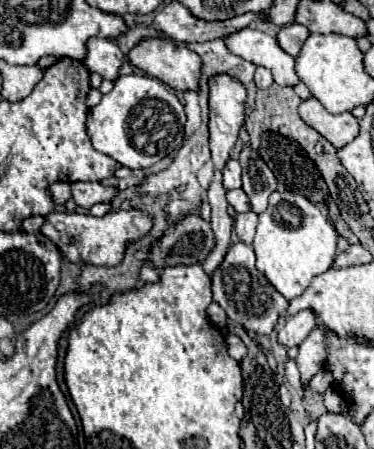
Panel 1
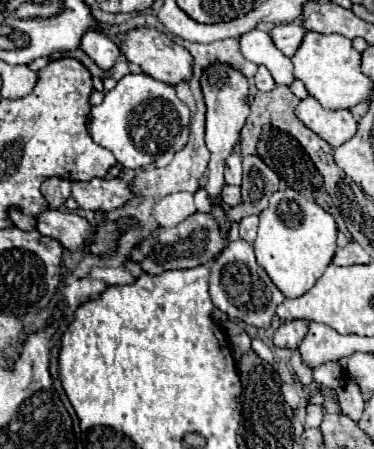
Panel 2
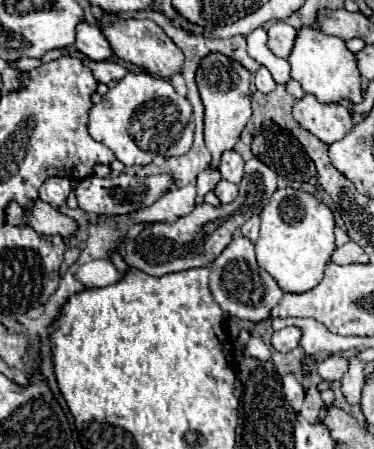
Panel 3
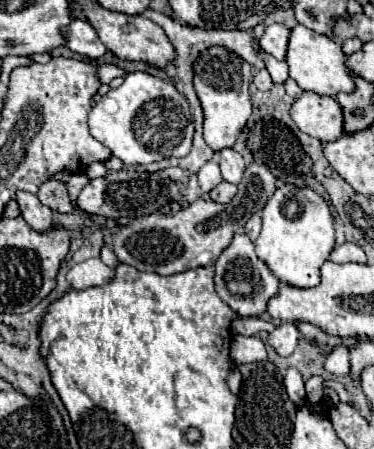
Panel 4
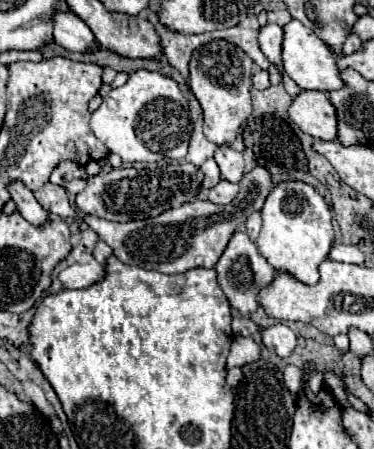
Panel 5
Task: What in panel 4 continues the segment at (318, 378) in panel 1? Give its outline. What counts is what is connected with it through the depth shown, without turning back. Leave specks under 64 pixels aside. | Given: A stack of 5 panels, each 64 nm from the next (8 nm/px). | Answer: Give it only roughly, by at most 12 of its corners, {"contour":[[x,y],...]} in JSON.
{"contour":[[338,346],[324,360],[324,370],[344,376],[350,370],[348,348]]}

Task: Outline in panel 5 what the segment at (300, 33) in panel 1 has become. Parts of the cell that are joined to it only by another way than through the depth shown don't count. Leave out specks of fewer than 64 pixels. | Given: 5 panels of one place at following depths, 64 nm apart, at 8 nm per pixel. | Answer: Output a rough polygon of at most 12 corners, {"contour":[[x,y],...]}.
{"contour":[[278,24],[260,30],[260,50],[270,64],[282,64],[284,30]]}

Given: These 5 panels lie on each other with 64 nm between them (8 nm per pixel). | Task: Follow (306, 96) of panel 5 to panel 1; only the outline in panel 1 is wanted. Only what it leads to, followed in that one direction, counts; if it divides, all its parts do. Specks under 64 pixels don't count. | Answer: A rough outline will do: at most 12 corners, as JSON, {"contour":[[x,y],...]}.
{"contour":[[316,98],[300,104],[300,118],[334,148],[358,136],[350,112],[334,116]]}

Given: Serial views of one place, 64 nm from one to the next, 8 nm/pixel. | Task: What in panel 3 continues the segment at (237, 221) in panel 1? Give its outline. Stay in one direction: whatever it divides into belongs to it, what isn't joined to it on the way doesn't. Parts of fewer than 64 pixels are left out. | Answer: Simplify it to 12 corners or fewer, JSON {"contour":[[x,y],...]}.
{"contour":[[252,216],[242,224],[242,234],[256,242],[260,218]]}

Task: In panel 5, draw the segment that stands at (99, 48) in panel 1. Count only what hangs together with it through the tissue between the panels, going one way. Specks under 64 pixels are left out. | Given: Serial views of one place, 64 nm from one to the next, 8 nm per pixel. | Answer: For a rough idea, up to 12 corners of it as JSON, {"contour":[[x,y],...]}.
{"contour":[[72,12],[54,16],[54,40],[70,52],[96,48],[96,38]]}

